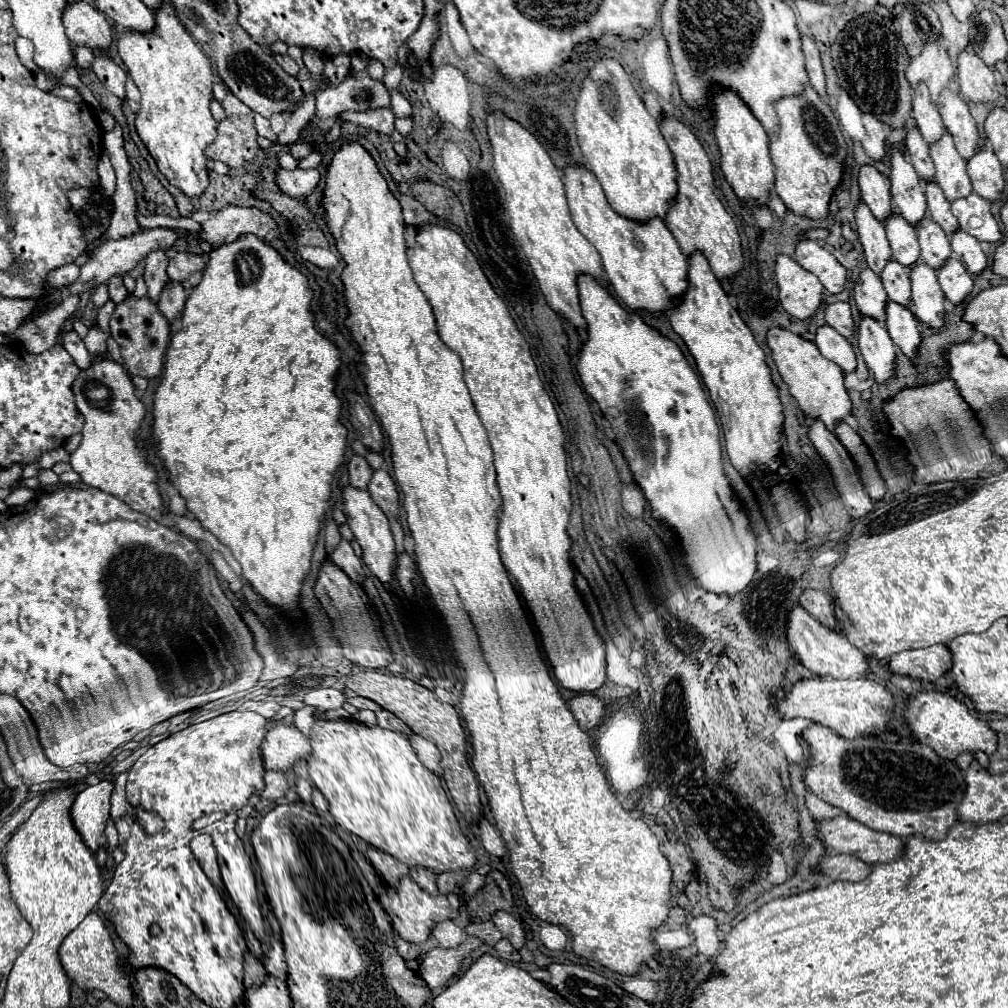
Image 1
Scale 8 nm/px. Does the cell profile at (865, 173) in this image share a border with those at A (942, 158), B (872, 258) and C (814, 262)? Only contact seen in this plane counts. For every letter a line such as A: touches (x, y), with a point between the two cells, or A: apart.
A: apart
B: touches (871, 211)
C: apart

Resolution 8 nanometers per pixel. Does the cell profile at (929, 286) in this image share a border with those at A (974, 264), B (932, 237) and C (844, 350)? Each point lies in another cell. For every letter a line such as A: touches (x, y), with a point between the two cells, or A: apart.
A: apart
B: touches (927, 264)
C: apart

